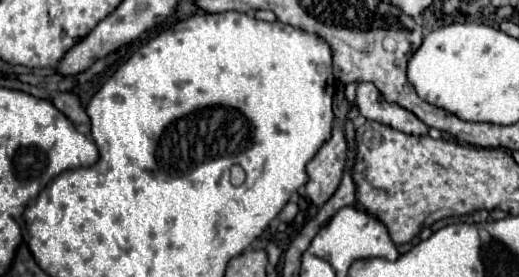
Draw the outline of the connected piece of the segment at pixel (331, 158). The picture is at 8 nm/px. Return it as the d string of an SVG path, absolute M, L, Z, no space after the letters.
M342 127L332 131L332 137L320 147L316 157L306 165L308 183L304 187L304 195L310 199L312 205L322 207L338 189L342 171L346 165L348 145L344 139Z

